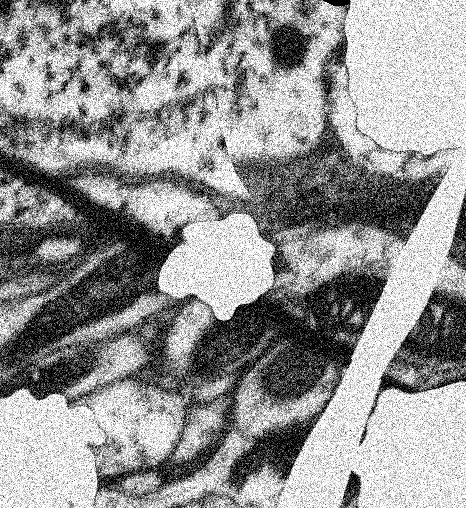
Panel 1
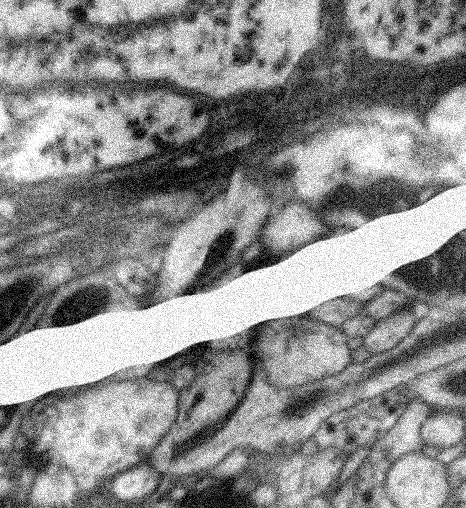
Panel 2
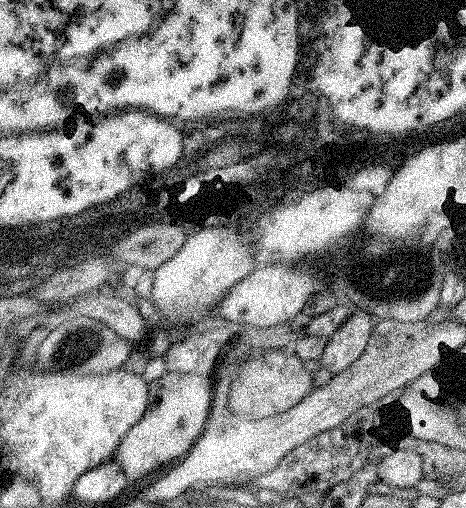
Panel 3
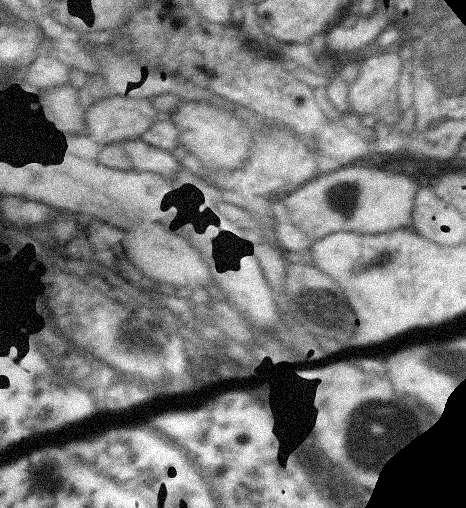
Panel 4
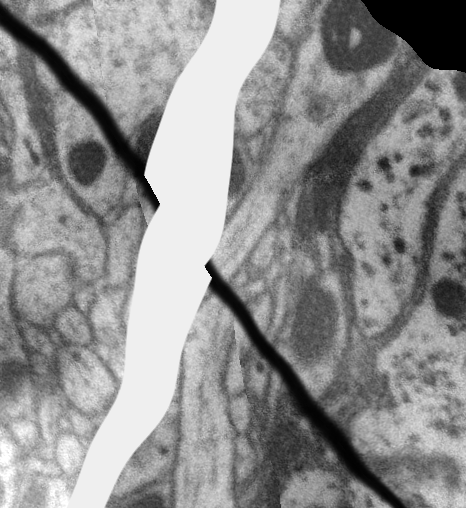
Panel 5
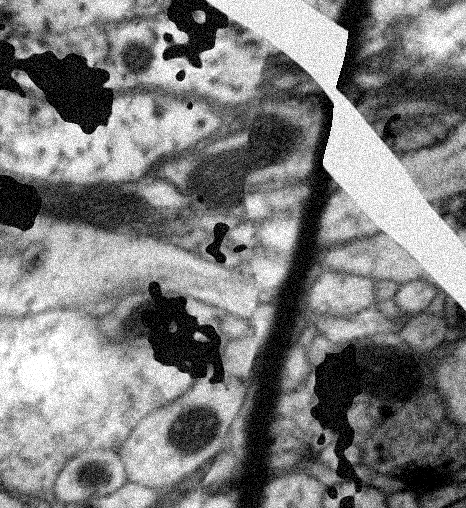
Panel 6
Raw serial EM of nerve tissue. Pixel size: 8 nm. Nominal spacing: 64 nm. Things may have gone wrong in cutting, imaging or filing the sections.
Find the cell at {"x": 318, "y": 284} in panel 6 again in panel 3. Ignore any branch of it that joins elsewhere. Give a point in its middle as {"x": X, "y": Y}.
{"x": 348, "y": 343}

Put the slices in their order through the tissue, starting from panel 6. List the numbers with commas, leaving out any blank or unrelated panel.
6, 5, 4, 3, 2, 1

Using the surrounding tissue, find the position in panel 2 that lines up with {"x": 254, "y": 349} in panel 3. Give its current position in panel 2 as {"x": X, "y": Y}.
{"x": 299, "y": 325}

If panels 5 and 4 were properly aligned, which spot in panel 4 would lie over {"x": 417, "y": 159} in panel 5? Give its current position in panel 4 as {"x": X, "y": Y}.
{"x": 231, "y": 454}

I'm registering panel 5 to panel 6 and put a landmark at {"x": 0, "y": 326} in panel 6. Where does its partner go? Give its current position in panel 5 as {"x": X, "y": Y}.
{"x": 280, "y": 66}

